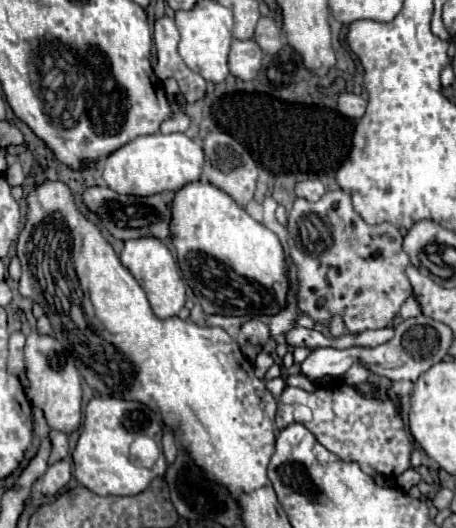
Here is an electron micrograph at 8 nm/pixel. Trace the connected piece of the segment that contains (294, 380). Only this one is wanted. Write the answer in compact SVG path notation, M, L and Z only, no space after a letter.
M294 374L294 376L288 376L286 378L286 384L288 386L298 386L298 388L304 388L304 390L308 390L308 392L312 392L316 386L314 384L310 384L310 380L306 380L302 374Z

